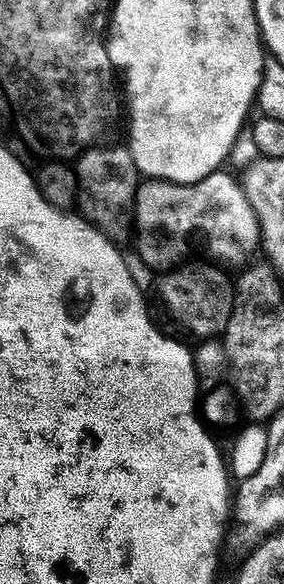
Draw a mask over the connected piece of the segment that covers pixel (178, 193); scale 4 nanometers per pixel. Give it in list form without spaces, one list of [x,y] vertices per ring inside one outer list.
[[[218,171],[186,185],[156,179],[138,184],[131,218],[137,224],[137,253],[147,268],[168,271],[193,258],[241,267],[253,252],[258,252],[261,229],[255,211],[242,182],[238,178],[236,181],[232,172],[225,172]]]

